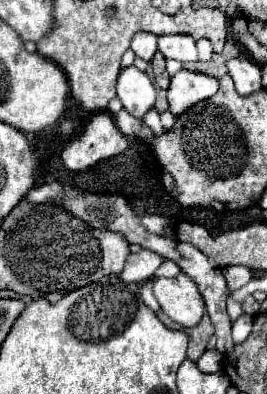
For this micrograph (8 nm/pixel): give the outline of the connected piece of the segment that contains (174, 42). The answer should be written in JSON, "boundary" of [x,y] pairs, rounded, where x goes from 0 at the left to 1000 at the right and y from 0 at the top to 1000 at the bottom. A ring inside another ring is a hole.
{"boundary":[[[704,86],[592,91],[592,132],[614,147],[652,147],[674,157],[734,157],[742,152],[727,96],[712,96]]]}

